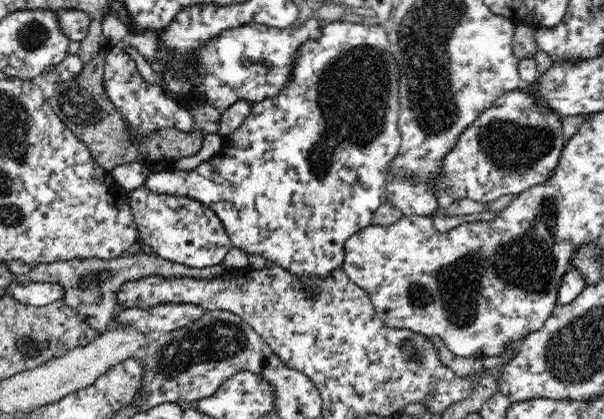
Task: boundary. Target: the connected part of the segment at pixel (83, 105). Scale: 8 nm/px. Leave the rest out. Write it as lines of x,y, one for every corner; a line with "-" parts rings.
94,20
89,25
87,38
81,41
78,55
83,61
79,76
67,82
57,84
55,92
47,101
57,116
75,133
79,140
87,144
93,159
105,170
111,171
121,164
158,162
162,159
179,159
196,156
201,151
205,133
198,127
185,132
175,127
165,127
153,131
146,137
137,137
129,129
117,107
106,94
103,79
103,48
108,45
108,39
102,30
102,22

